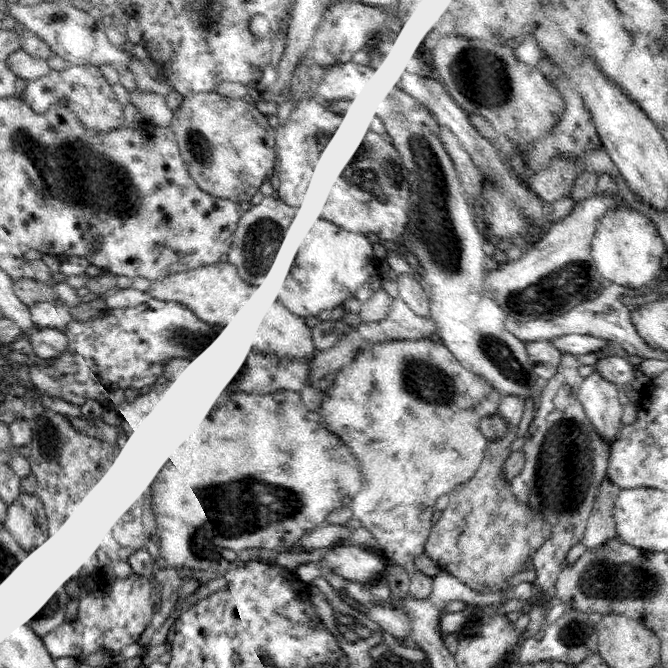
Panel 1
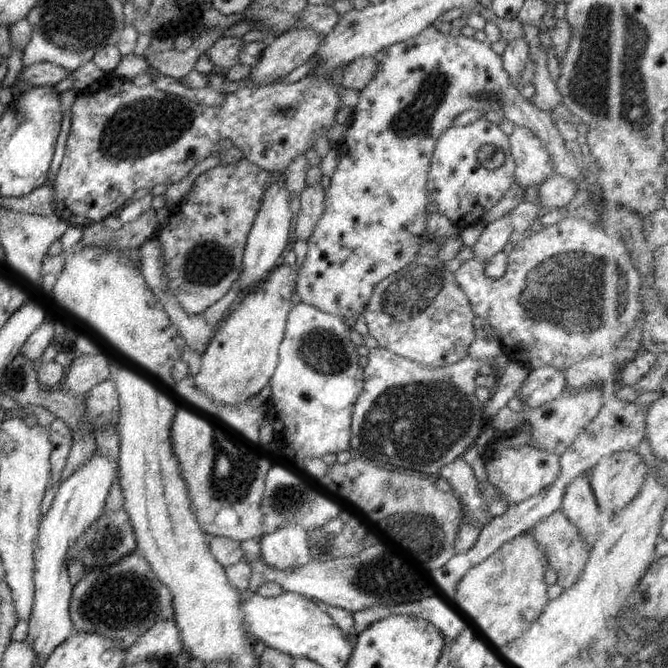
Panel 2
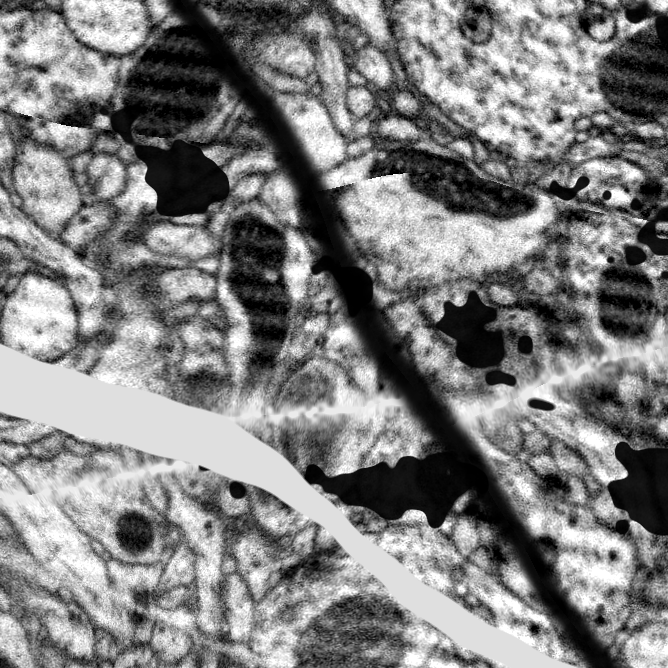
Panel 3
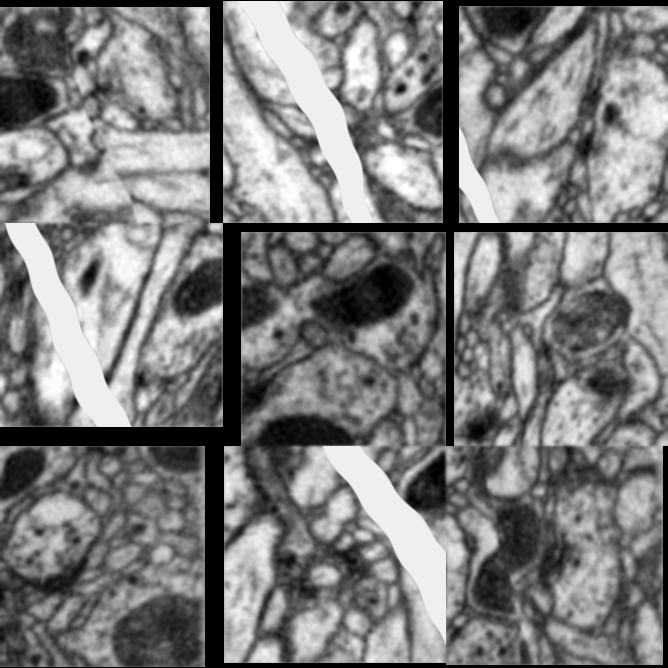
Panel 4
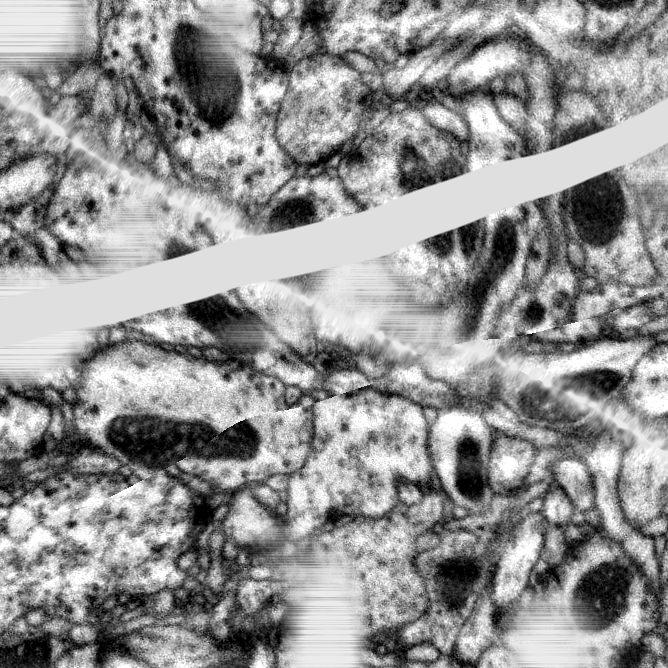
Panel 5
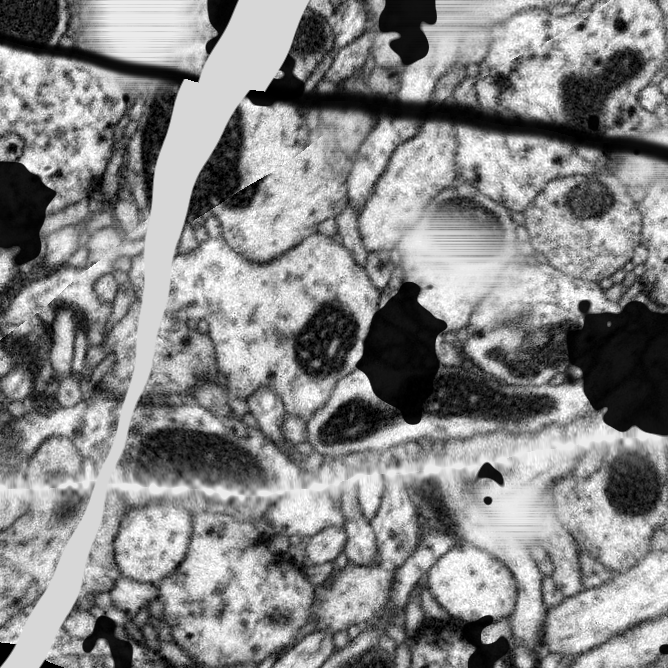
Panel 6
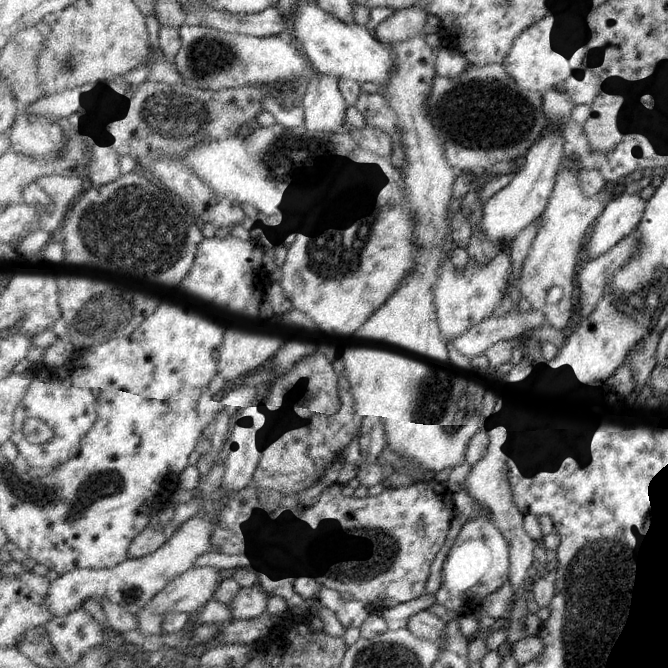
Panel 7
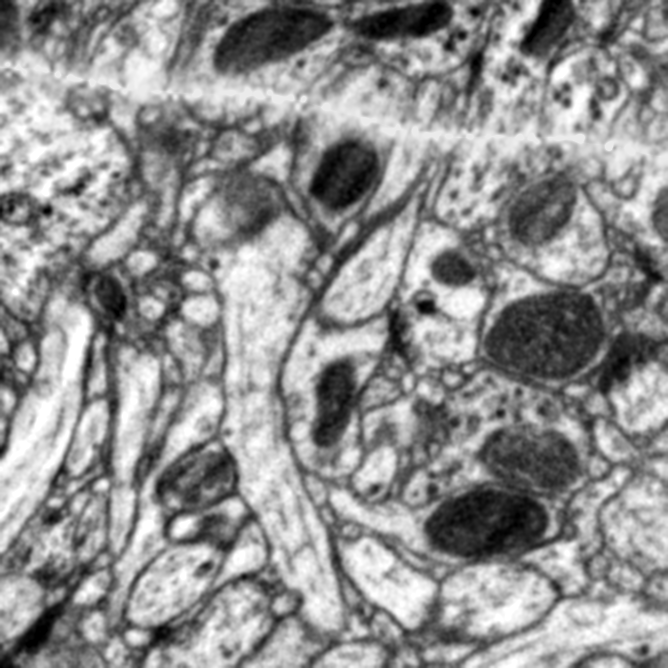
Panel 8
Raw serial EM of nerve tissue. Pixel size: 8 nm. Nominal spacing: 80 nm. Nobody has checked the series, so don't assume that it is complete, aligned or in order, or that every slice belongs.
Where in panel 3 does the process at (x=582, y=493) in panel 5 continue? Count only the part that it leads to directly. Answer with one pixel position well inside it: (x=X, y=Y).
(x=188, y=242)

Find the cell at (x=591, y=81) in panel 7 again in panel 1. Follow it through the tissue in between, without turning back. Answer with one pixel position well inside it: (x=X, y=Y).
(x=600, y=528)

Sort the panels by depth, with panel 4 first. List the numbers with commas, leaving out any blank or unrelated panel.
4, 8, 2, 7, 3, 6, 1, 5

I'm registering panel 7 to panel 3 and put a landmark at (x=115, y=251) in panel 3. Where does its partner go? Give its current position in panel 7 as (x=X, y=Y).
(x=314, y=41)

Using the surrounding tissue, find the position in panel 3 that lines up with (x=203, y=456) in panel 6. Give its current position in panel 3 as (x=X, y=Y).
(x=192, y=89)

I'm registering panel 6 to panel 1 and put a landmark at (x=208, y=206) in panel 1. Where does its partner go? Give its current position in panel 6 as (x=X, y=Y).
(x=533, y=181)

